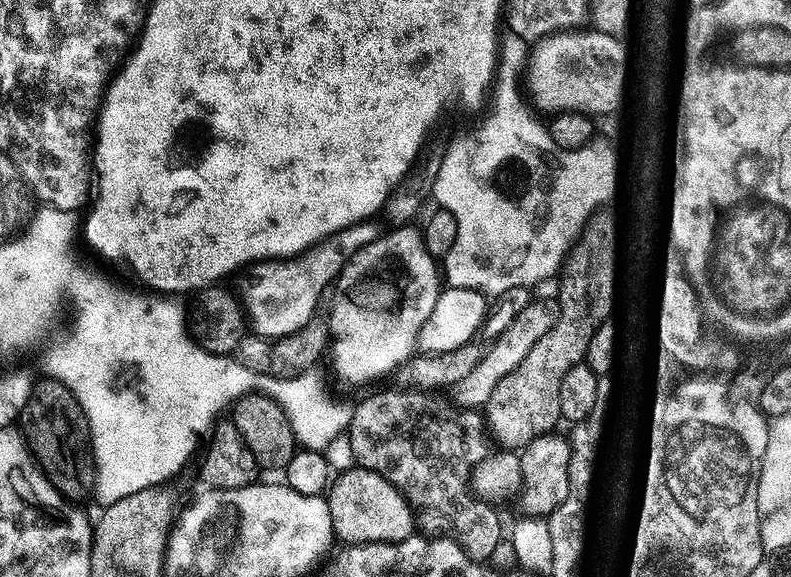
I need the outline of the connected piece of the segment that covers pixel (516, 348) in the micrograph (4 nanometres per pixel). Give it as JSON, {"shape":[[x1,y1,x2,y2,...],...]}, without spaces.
{"shape":[[555,299,532,300,525,308,523,305,510,322,510,326,506,326,503,334,497,340,491,341,490,347,478,362,478,366,474,366,474,370,470,370,470,374,466,374,466,378,462,378,455,385,457,387,457,397,455,396,455,399,461,405,473,410,487,405,498,382,502,381,504,375,510,374,511,371,514,371,519,366,522,358,526,358,526,354,530,354,534,342,538,342,538,338,542,338,542,334,546,334,546,330,553,328,559,318,560,305]]}

